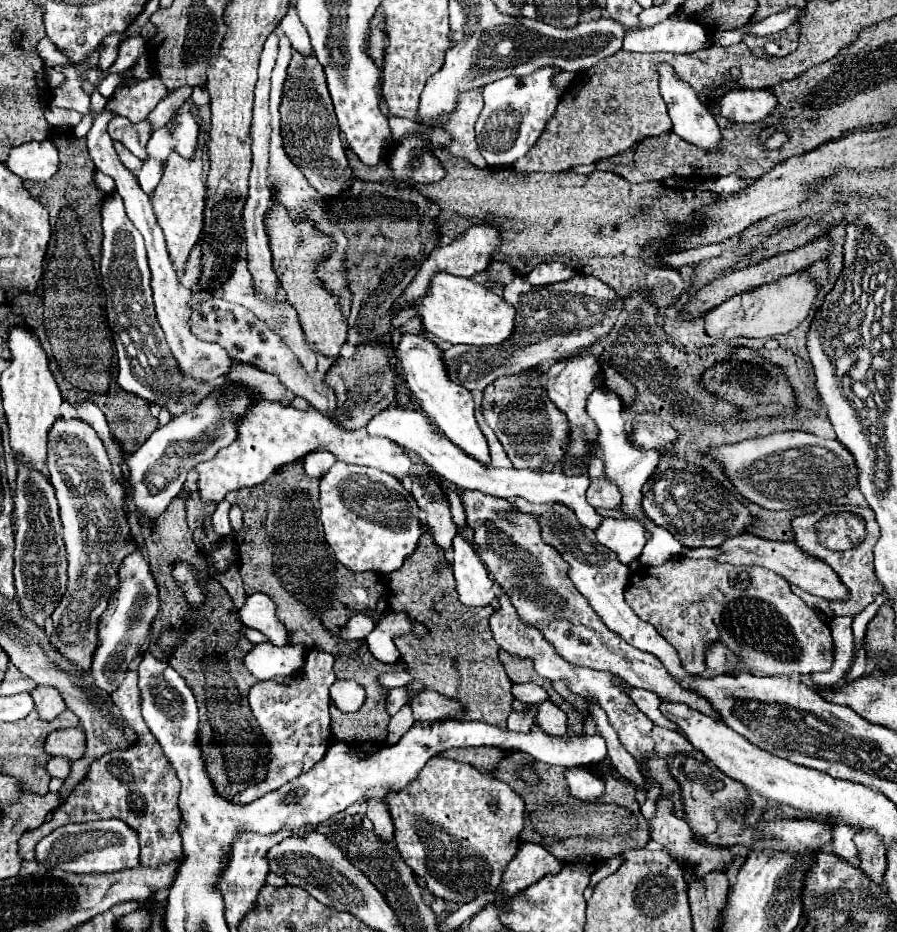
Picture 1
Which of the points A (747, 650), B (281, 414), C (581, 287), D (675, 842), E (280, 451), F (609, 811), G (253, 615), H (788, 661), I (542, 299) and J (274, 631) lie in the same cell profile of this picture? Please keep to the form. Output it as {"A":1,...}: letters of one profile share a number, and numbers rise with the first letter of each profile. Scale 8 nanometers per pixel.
{"A":1,"B":2,"C":3,"D":4,"E":2,"F":5,"G":6,"H":1,"I":3,"J":6}

